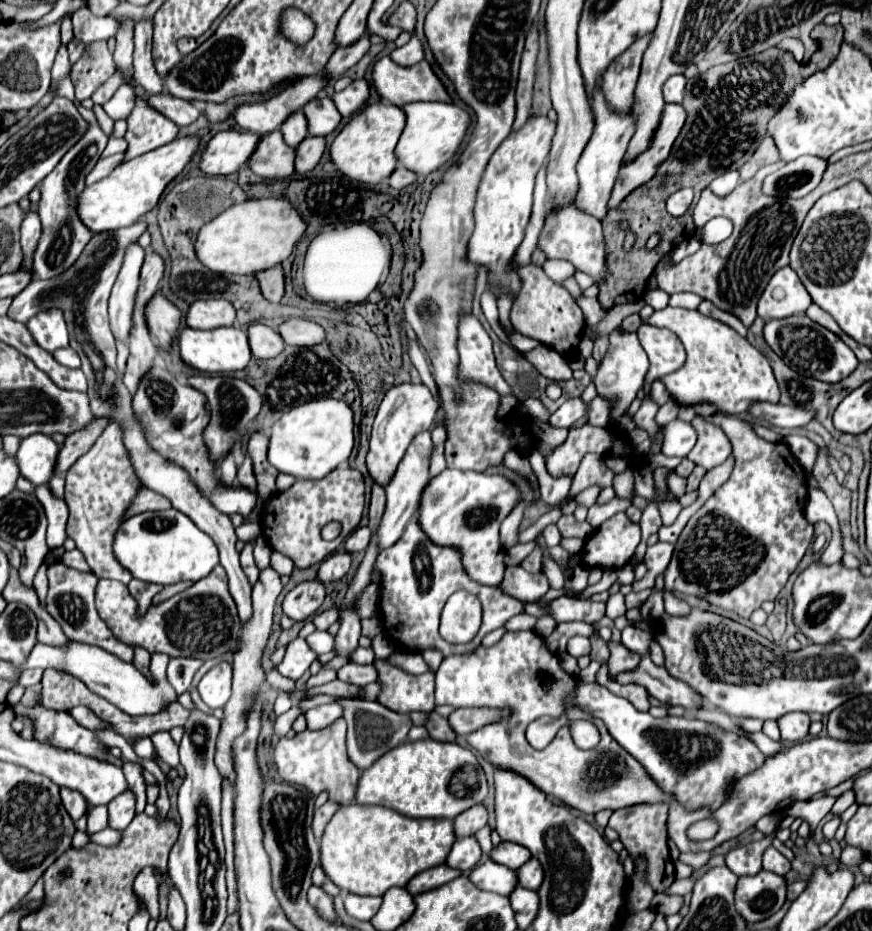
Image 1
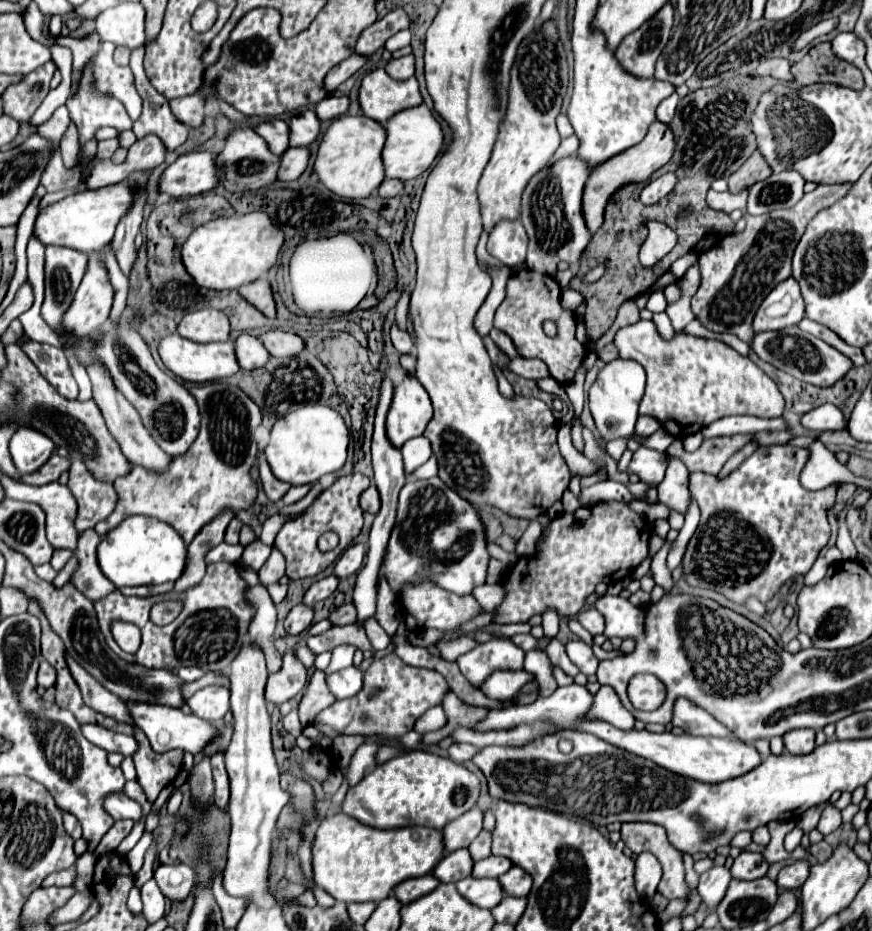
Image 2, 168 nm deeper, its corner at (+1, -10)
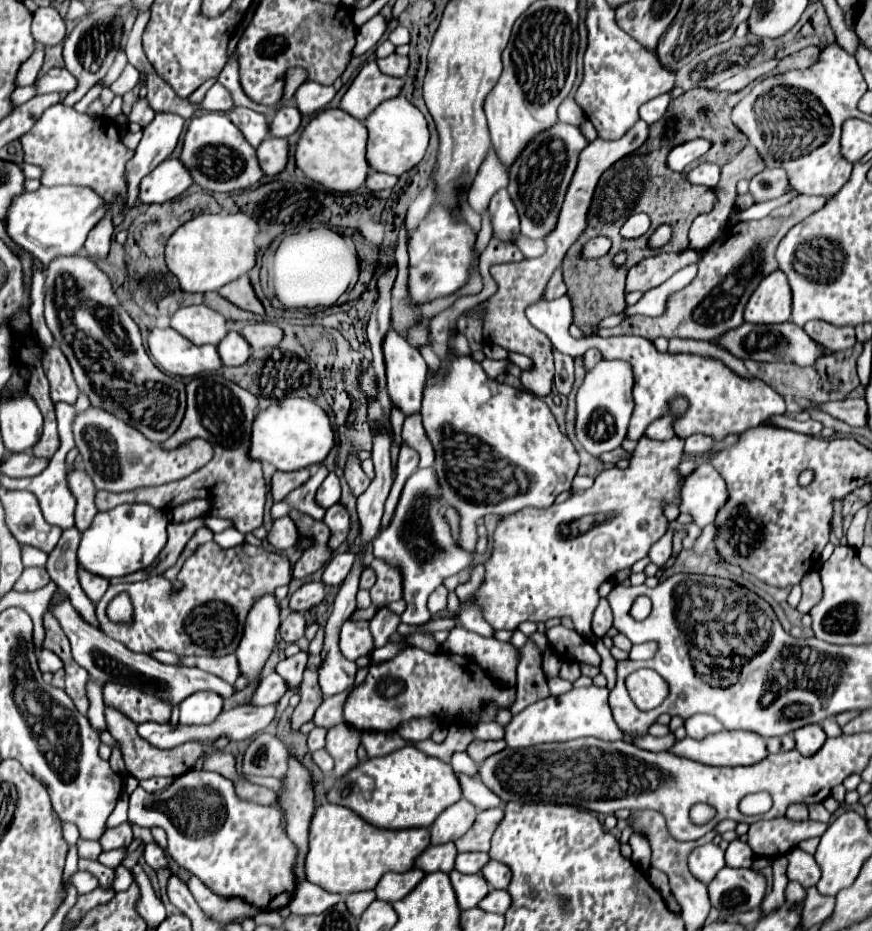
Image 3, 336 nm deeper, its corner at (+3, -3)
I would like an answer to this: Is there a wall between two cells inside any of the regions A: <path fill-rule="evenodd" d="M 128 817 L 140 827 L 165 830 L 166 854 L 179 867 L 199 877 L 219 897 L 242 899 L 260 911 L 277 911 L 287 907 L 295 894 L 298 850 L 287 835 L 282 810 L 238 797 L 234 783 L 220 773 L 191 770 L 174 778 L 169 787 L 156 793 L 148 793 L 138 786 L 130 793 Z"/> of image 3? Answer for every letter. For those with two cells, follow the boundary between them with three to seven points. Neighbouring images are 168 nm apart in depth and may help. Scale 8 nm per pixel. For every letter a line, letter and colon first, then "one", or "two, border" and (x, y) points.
A: one

